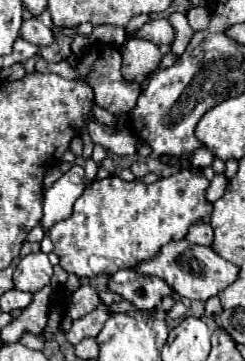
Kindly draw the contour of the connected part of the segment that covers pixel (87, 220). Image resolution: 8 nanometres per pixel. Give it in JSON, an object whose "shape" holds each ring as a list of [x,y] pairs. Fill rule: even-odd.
{"shape":[[[191,170],[159,178],[153,184],[125,182],[119,176],[93,180],[77,198],[73,216],[51,228],[53,252],[59,256],[61,268],[79,278],[113,275],[121,268],[135,268],[157,256],[161,246],[183,240],[195,222],[209,222],[213,204],[205,198],[207,186],[209,180]]]}

